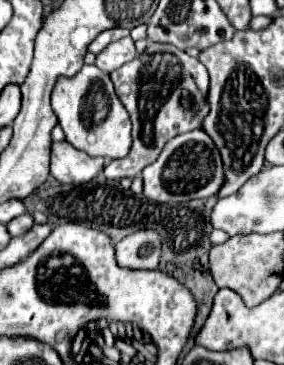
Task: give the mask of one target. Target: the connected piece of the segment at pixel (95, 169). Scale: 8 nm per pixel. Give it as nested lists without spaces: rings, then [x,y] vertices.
[[[66,142],[50,146],[50,174],[62,184],[84,184],[98,176],[104,168],[104,158],[88,156]]]

